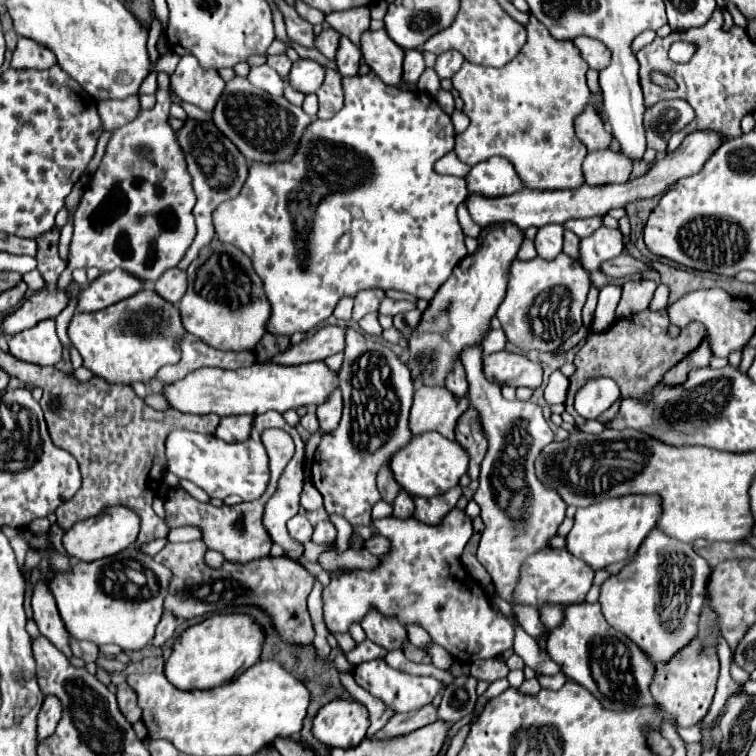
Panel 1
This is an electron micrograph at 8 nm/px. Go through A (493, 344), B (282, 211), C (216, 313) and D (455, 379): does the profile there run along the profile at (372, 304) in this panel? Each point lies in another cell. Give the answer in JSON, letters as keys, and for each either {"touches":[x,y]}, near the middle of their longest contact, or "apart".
{"A":"apart","B":{"touches":[367,288]},"C":"apart","D":"apart"}

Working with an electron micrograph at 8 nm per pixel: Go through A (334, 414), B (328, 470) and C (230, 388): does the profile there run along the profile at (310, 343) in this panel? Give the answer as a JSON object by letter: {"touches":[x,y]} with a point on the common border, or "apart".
{"A":"apart","B":{"touches":[344,340]},"C":{"touches":[294,365]}}

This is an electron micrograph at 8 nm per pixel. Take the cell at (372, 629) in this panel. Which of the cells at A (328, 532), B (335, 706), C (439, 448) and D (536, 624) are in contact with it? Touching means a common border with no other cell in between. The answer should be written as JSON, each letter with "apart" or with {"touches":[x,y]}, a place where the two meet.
{"A":"apart","B":"apart","C":"apart","D":"apart"}

